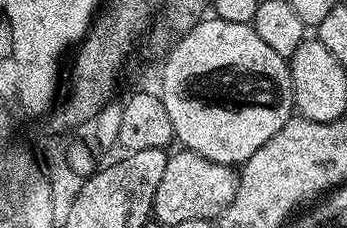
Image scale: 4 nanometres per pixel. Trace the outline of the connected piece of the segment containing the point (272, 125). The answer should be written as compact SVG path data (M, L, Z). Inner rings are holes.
M203 19L196 27L163 58L164 70L159 70L161 93L159 97L164 100L166 107L166 115L170 115L170 123L172 124L172 132L177 142L181 141L183 148L190 153L196 153L200 157L210 159L214 163L222 163L223 165L231 165L239 167L250 159L250 155L254 155L254 151L258 151L258 147L262 147L262 143L266 143L266 139L271 137L280 130L287 121L291 121L294 116L294 102L292 100L292 80L288 74L288 61L278 55L278 51L272 50L266 42L258 39L255 29L251 25L243 25L242 23L226 23L219 19Z

